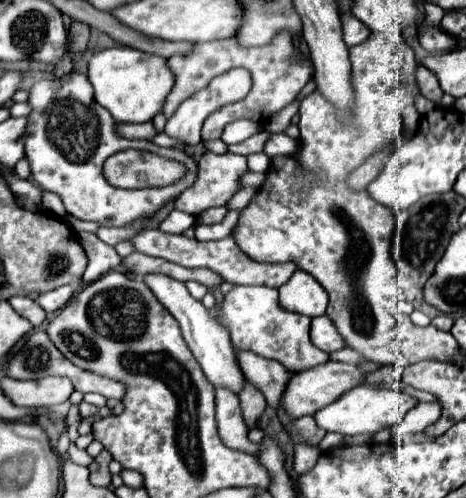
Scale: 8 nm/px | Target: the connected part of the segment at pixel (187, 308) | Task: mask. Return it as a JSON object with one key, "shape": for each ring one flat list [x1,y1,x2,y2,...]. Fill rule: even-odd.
{"shape":[[146,274,144,284,160,300,160,304,178,320,184,340,186,340,188,348,192,350,194,358,198,360,198,364,202,366,208,382,216,388,226,388,234,394,240,394,246,384,246,378,238,366,236,350,232,348,232,344,228,344,228,332,224,332,224,328,220,328,218,324,212,324,212,320,208,320,208,310,202,306,202,302,188,296,188,290,182,282,170,278,170,276,164,276,164,274]]}

